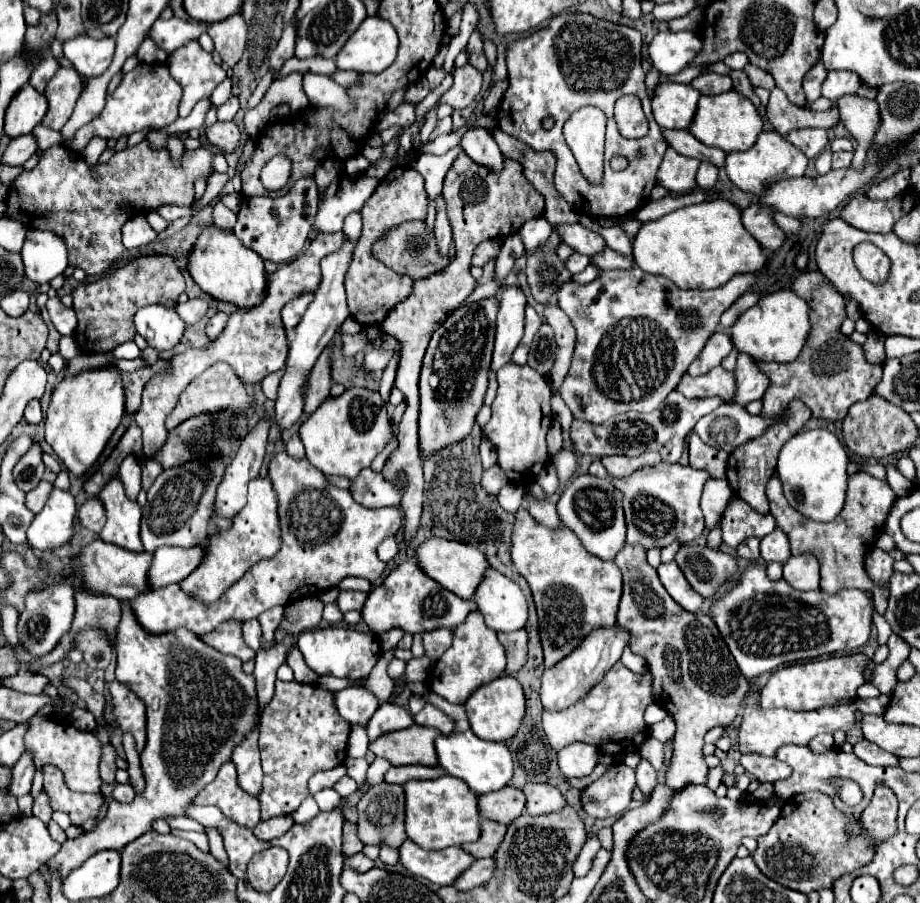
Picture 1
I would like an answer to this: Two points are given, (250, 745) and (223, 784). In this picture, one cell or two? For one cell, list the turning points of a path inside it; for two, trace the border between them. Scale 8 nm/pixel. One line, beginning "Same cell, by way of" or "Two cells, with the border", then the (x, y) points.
Two cells, with the border (231, 760), (235, 763), (238, 774), (237, 782), (238, 785), (241, 787), (241, 790), (244, 790), (244, 793), (247, 793), (249, 796), (259, 799)

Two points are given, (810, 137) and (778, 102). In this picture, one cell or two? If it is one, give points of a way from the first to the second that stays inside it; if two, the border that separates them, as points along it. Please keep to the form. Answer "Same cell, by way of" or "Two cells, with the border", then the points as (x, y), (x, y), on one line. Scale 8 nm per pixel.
Two cells, with the border (785, 137), (787, 136), (787, 134), (789, 134), (789, 132), (792, 132), (793, 130), (802, 130), (805, 128), (824, 128), (830, 131)

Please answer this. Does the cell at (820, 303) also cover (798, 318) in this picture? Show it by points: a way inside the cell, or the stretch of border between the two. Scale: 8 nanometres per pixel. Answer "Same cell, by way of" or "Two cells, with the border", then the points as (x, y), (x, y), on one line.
Two cells, with the border (804, 345), (806, 345), (806, 339), (810, 335), (810, 306), (807, 304), (806, 300), (803, 300), (803, 298), (800, 297), (800, 295), (791, 290)

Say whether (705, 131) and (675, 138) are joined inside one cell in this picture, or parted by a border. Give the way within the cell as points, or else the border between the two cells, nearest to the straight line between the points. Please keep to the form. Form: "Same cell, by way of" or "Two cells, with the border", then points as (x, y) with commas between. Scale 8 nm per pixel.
Two cells, with the border (689, 129), (689, 132), (697, 140), (703, 142), (703, 144), (720, 148), (726, 153)

